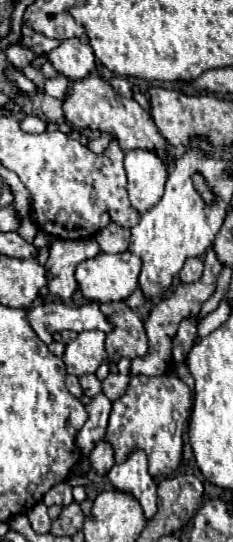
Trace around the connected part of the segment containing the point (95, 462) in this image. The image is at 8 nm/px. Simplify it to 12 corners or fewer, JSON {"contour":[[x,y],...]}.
{"contour":[[100,441],[90,453],[90,465],[106,475],[114,465],[112,443]]}

